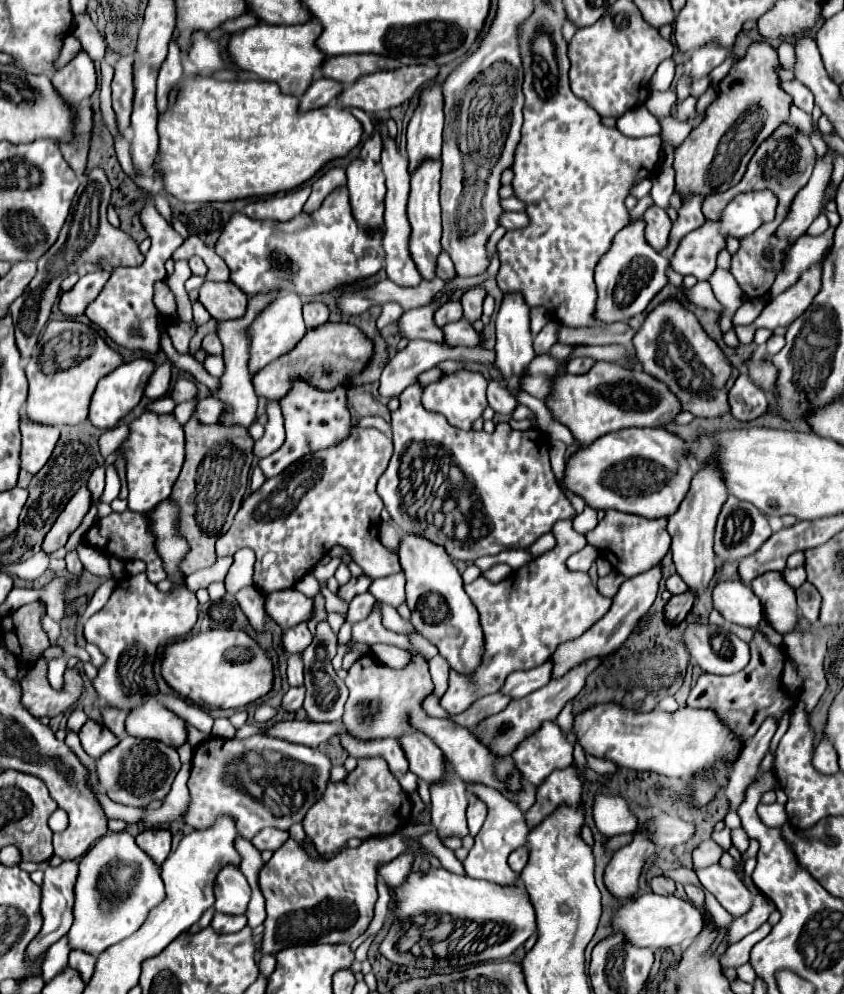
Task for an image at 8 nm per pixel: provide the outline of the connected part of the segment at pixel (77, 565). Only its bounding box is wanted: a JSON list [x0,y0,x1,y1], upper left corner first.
[66,550,82,576]

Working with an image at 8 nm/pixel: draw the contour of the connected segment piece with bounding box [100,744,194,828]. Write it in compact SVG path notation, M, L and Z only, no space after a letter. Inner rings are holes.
M184 744L182 748L178 748L178 754L182 762L182 770L178 772L170 794L164 798L164 806L158 810L152 808L128 808L128 806L120 806L112 800L108 800L108 796L102 796L102 804L106 810L108 818L122 818L128 824L138 824L144 822L148 828L154 826L164 826L170 822L184 822L184 814L188 812L188 804L190 804L190 790L188 790L188 778L190 778L190 768L192 768L192 757L194 748L190 744Z

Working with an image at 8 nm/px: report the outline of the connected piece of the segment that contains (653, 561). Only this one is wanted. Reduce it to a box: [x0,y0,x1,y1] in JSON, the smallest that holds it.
[586,510,670,578]

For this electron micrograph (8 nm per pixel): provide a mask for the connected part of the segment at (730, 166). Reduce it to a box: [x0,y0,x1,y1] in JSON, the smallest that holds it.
[674,42,792,200]

